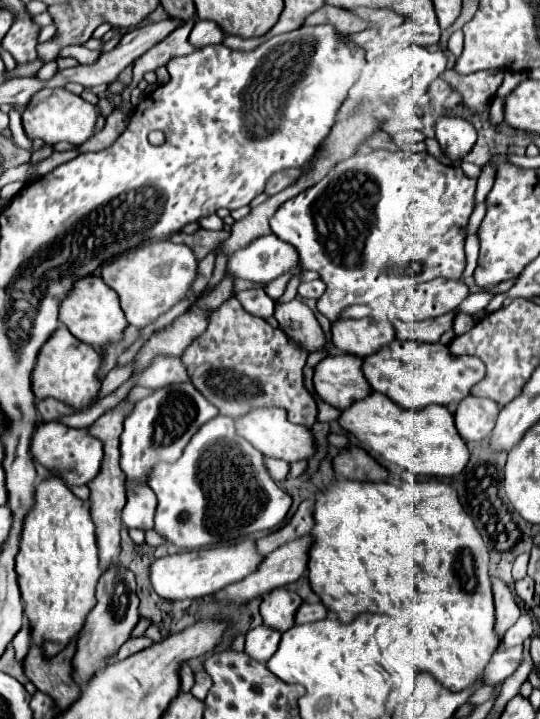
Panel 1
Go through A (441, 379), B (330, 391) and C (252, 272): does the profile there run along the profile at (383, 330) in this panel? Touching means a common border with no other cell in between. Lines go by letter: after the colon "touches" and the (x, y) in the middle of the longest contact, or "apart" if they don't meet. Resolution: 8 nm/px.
A: touches (379, 349)
B: touches (353, 355)
C: apart

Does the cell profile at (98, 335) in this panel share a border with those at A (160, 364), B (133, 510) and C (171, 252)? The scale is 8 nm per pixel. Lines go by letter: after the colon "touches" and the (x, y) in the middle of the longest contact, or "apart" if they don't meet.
A: apart
B: apart
C: touches (118, 299)

